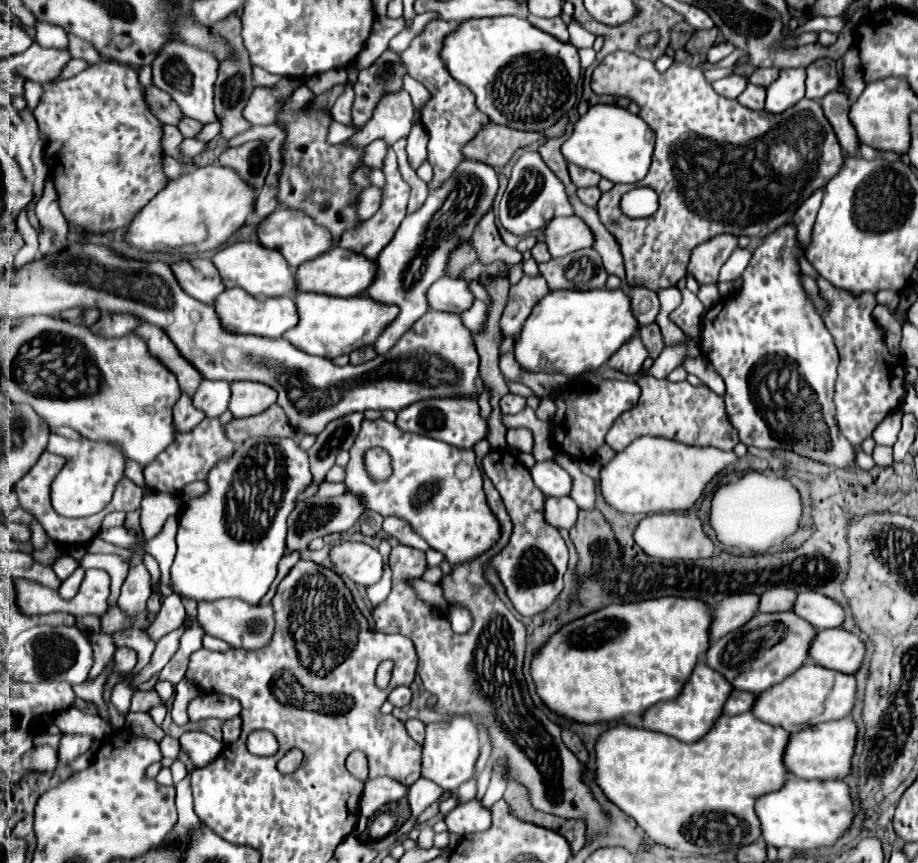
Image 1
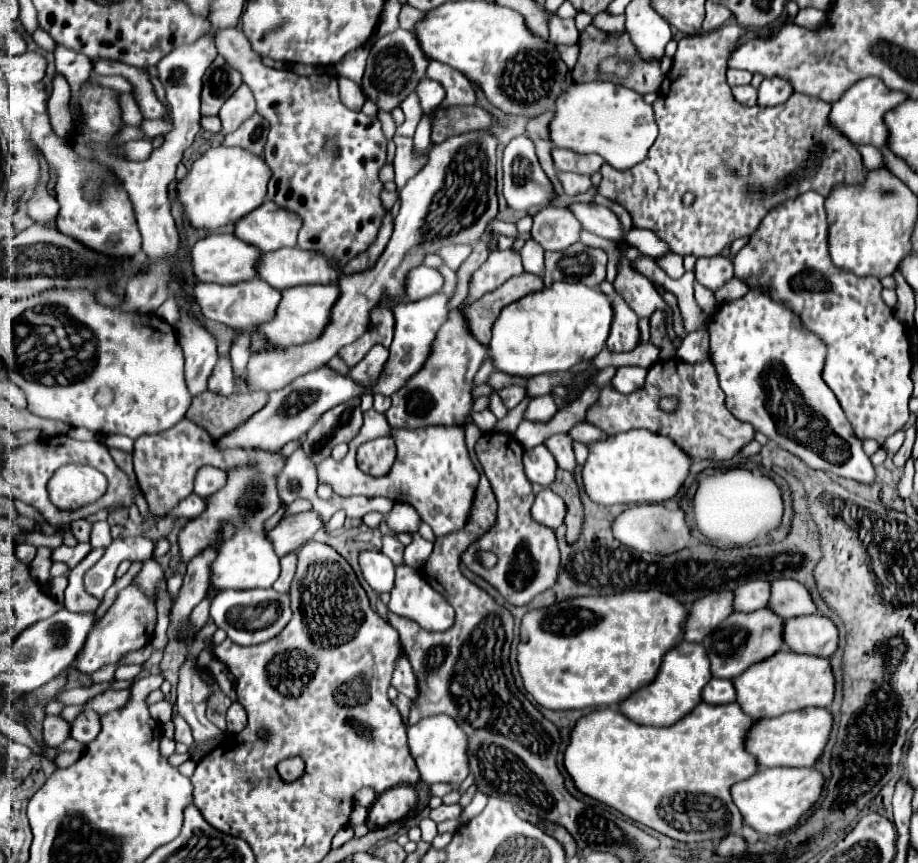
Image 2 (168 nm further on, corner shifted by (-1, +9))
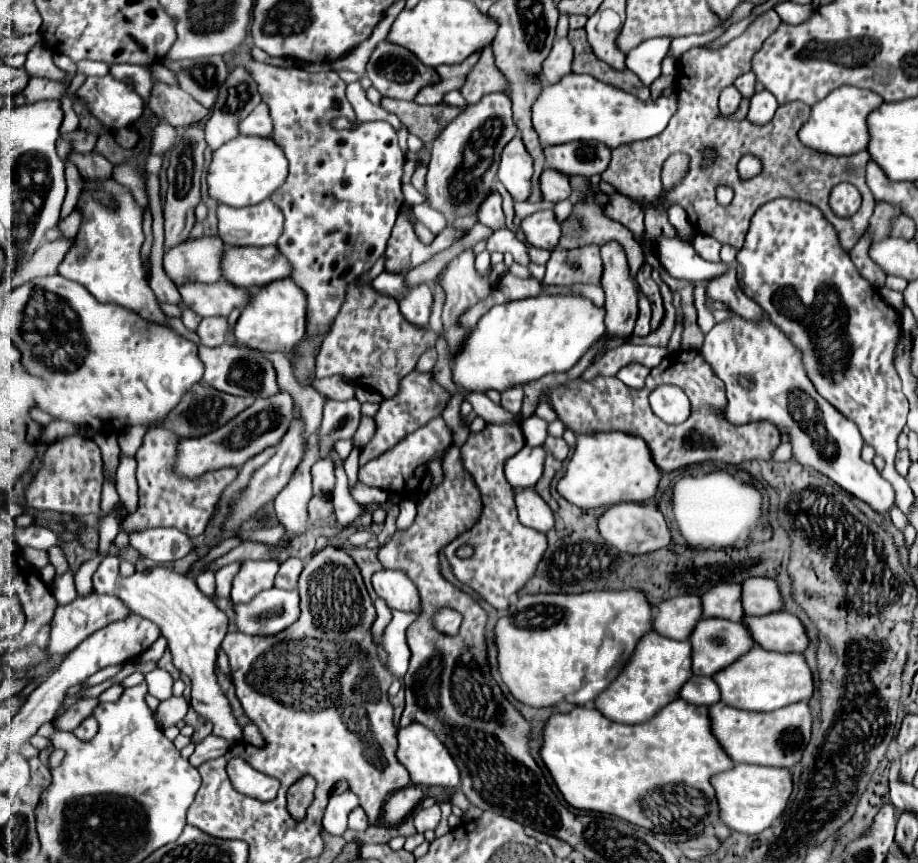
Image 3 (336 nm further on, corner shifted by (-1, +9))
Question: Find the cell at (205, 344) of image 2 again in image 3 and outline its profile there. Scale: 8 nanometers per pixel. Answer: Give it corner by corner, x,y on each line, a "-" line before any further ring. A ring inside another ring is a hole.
214,317
202,319
202,323
196,329
196,335
200,337
200,345
204,345
204,347
222,345
226,333
228,333
226,319
214,319

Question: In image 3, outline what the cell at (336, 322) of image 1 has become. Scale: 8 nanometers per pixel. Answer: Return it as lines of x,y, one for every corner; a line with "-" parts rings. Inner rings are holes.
280,279
262,287
252,297
250,307
242,309
242,315
234,325
234,335
238,343
244,343
252,349
288,353
296,343
300,343
302,335
306,335
306,323
308,323
306,293
292,279

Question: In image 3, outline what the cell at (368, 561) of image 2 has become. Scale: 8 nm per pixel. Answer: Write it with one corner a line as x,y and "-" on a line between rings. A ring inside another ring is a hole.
380,569
372,575
372,585
378,597
384,599
390,609
418,611
420,595
414,583
406,577
406,573
392,571
392,569

